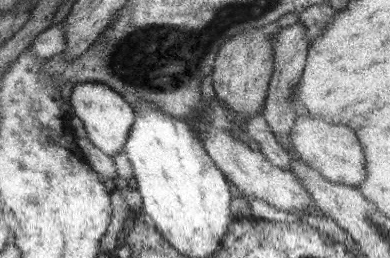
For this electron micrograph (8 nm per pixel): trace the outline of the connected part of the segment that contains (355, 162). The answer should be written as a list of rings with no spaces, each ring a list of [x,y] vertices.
[[[298,116],[295,124],[293,124],[293,127],[291,128],[290,138],[291,145],[298,156],[308,164],[309,167],[317,170],[330,182],[359,187],[364,180],[367,179],[366,157],[363,151],[363,146],[352,130],[348,130],[348,128],[344,128],[344,126],[338,128],[338,126],[334,126],[331,121],[325,122],[325,120],[321,120],[321,118],[312,118],[312,120],[308,120],[308,118],[304,118],[304,116]]]

